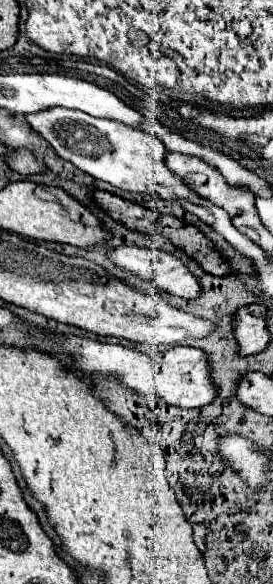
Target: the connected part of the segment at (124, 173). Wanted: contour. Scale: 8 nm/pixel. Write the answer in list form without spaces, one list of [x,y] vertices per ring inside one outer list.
[[[49,108],[43,112],[27,114],[25,118],[33,126],[33,130],[39,132],[55,148],[55,152],[63,160],[71,162],[75,168],[87,172],[89,176],[97,180],[109,182],[129,192],[141,192],[141,194],[155,192],[165,200],[193,200],[191,204],[183,202],[183,206],[195,216],[199,216],[203,222],[207,222],[215,232],[225,236],[227,242],[235,250],[239,250],[237,242],[241,240],[241,232],[235,230],[235,226],[231,224],[231,216],[227,216],[227,212],[223,212],[223,208],[215,204],[203,206],[205,200],[197,192],[191,192],[191,188],[187,188],[187,184],[183,184],[183,180],[179,180],[179,176],[175,176],[163,160],[159,160],[159,158],[165,158],[169,150],[159,138],[151,136],[151,132],[143,132],[143,130],[125,126],[121,122],[87,116],[81,110],[67,110],[67,108]]]

